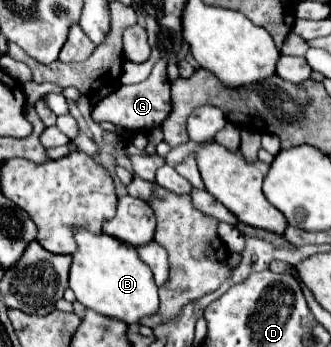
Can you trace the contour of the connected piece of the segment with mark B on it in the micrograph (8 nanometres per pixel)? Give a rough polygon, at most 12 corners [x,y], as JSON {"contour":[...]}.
{"contour":[[75,230],[69,288],[125,324],[159,310],[151,268],[109,234]]}

